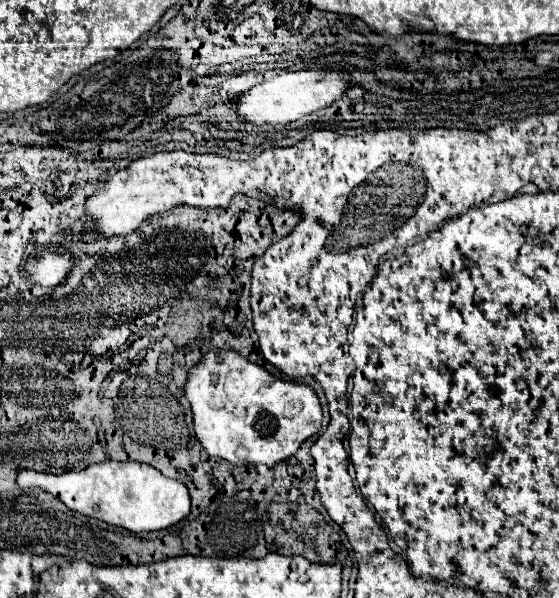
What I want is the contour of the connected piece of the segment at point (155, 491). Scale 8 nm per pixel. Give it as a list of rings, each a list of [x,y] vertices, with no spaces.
[[[101,462],[91,464],[79,472],[65,472],[61,476],[21,470],[17,476],[19,488],[43,488],[59,498],[69,510],[105,520],[107,524],[127,528],[131,532],[163,530],[183,520],[191,510],[189,490],[183,482],[163,476],[157,468],[141,462]]]

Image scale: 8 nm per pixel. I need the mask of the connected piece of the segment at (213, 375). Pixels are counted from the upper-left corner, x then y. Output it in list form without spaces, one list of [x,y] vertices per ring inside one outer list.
[[[231,348],[209,350],[195,366],[187,370],[187,382],[183,390],[191,404],[195,438],[209,456],[219,456],[231,464],[265,464],[271,468],[293,456],[307,438],[321,430],[321,402],[311,386],[293,380],[279,380],[269,370],[249,362]]]

